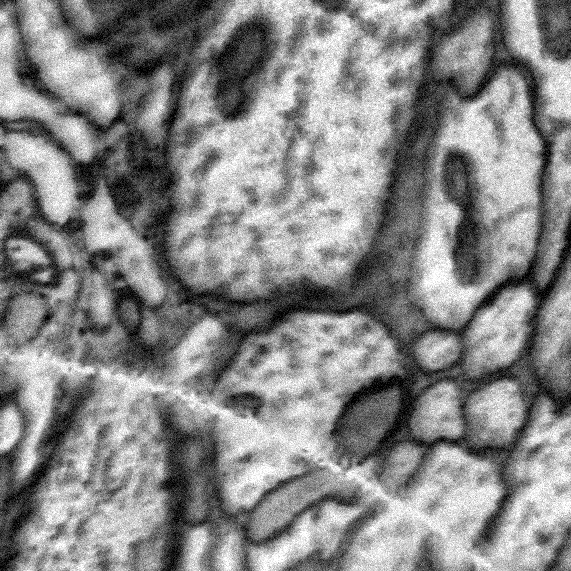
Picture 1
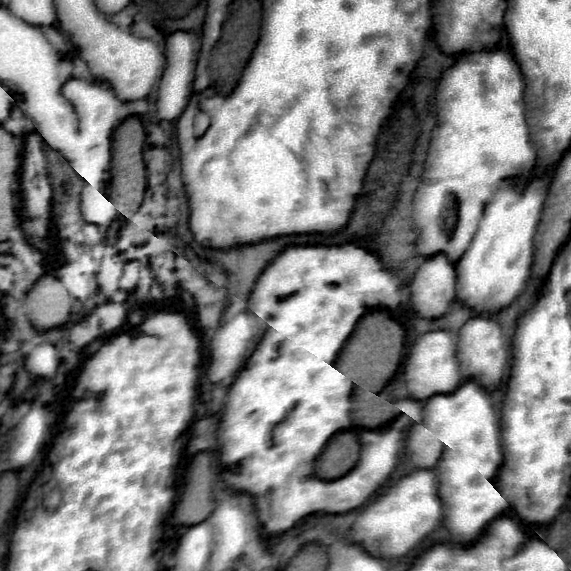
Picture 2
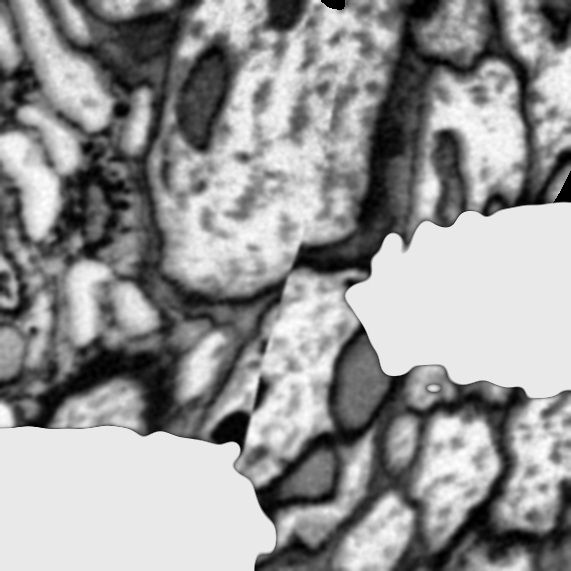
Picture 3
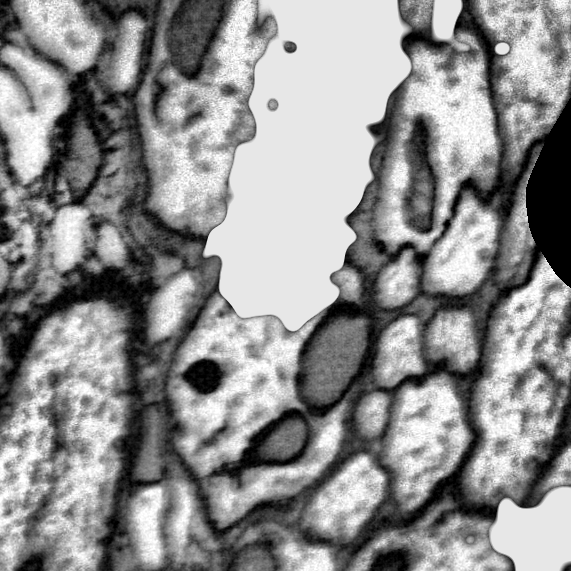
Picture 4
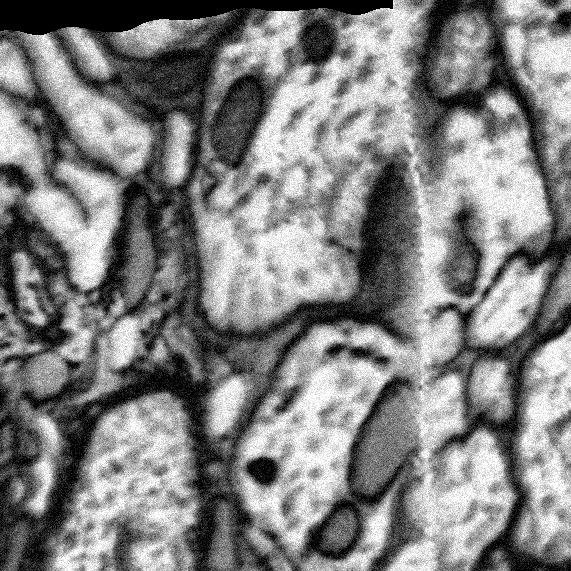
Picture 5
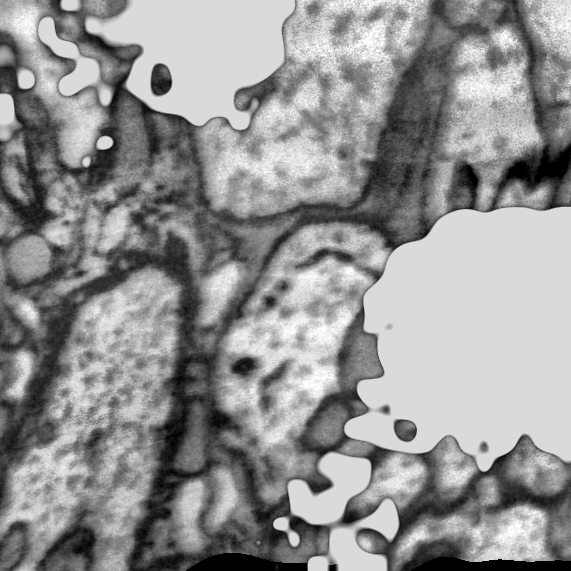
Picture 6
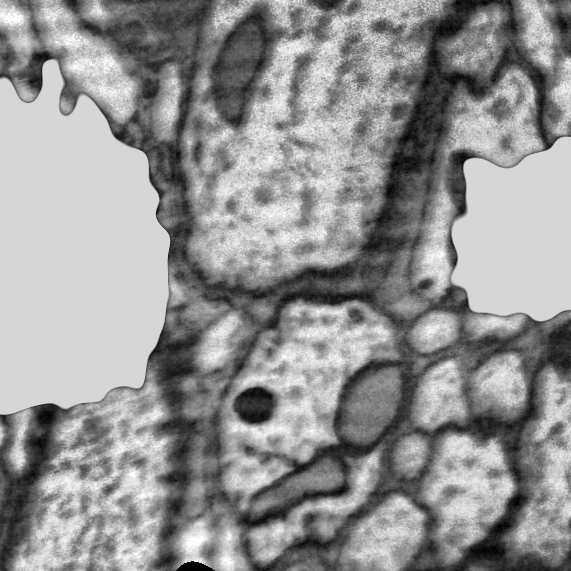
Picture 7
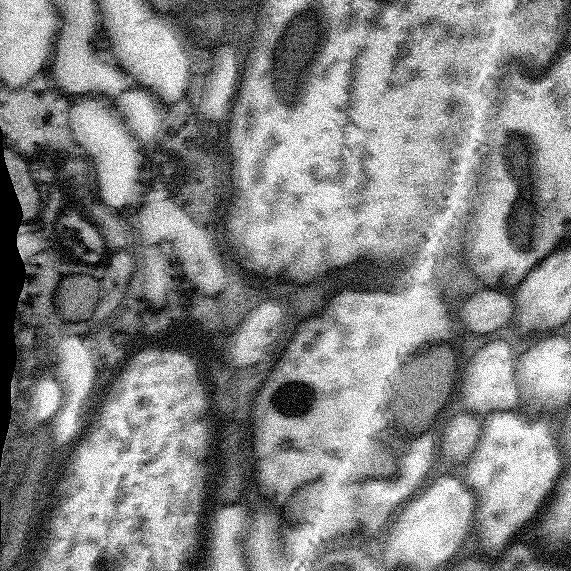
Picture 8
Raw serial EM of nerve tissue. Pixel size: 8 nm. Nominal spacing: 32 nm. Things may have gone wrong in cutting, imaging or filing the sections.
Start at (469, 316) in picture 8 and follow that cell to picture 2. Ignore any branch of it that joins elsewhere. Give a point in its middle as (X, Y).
(434, 288)

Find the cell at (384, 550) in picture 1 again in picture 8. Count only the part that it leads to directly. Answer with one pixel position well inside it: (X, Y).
(431, 530)

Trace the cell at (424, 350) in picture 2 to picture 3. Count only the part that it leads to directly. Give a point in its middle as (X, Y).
(430, 376)

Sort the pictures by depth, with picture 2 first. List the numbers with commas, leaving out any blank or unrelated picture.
2, 6, 5, 4, 3, 7, 8, 1

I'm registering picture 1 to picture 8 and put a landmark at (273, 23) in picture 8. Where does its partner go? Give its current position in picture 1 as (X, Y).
(216, 33)

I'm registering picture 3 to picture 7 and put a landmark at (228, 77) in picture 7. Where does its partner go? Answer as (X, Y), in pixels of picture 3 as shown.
(193, 109)

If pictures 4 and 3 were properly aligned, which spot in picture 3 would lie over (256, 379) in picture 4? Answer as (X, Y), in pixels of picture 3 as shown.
(293, 392)

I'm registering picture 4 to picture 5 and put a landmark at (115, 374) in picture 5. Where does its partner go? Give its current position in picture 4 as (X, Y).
(59, 271)

